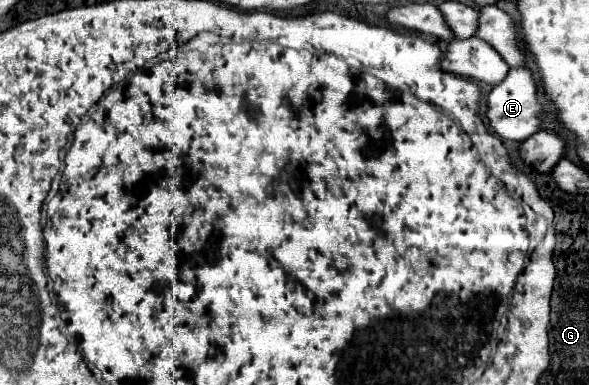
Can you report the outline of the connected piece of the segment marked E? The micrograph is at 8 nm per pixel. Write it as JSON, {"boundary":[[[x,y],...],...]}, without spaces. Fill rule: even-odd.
{"boundary":[[[512,68],[508,72],[508,76],[490,90],[486,106],[488,106],[486,118],[488,118],[494,134],[498,134],[504,140],[522,142],[524,138],[528,138],[540,130],[542,108],[540,108],[540,102],[536,98],[534,78],[532,78],[530,70],[526,70],[526,68]]]}

